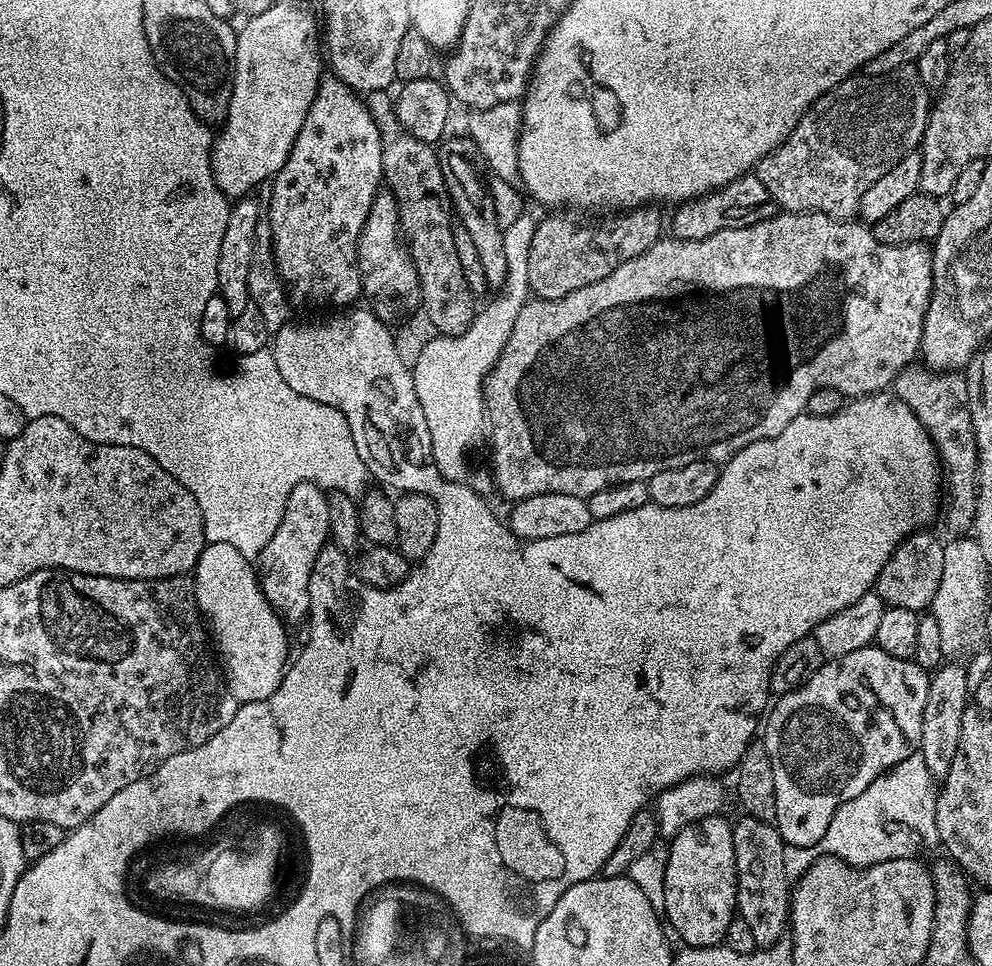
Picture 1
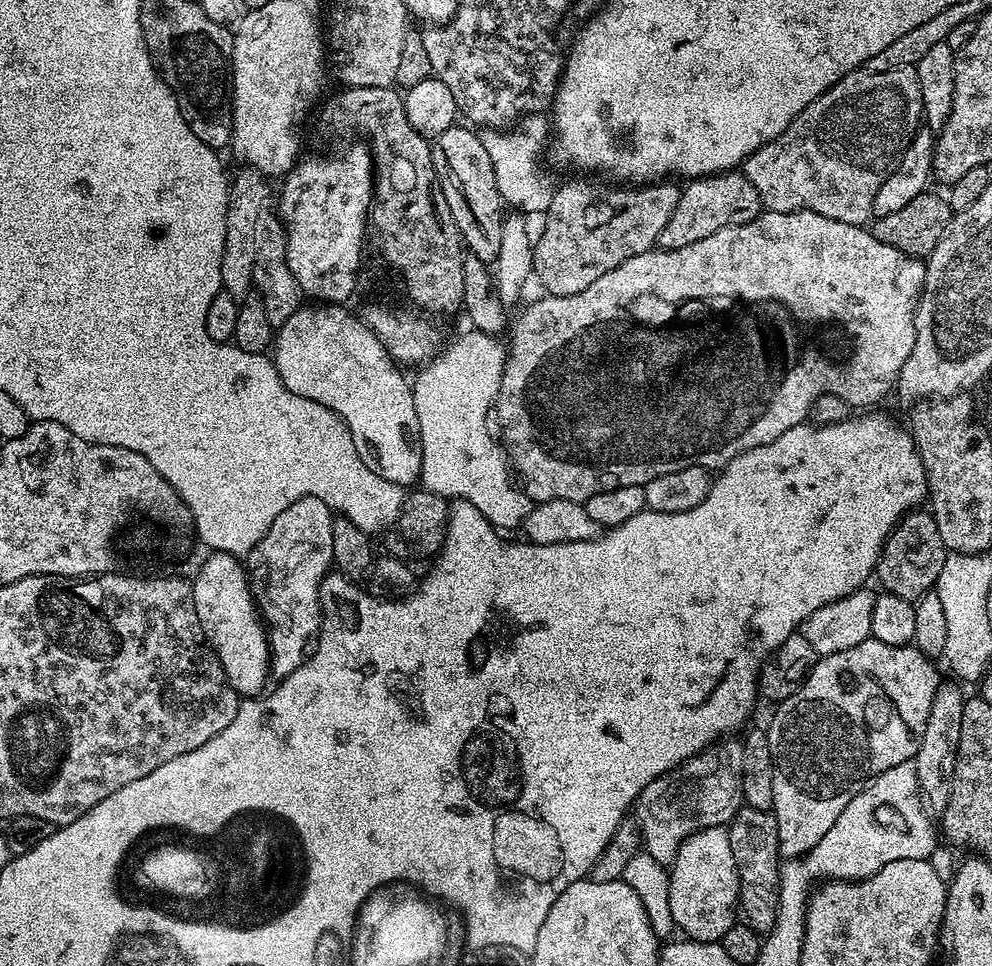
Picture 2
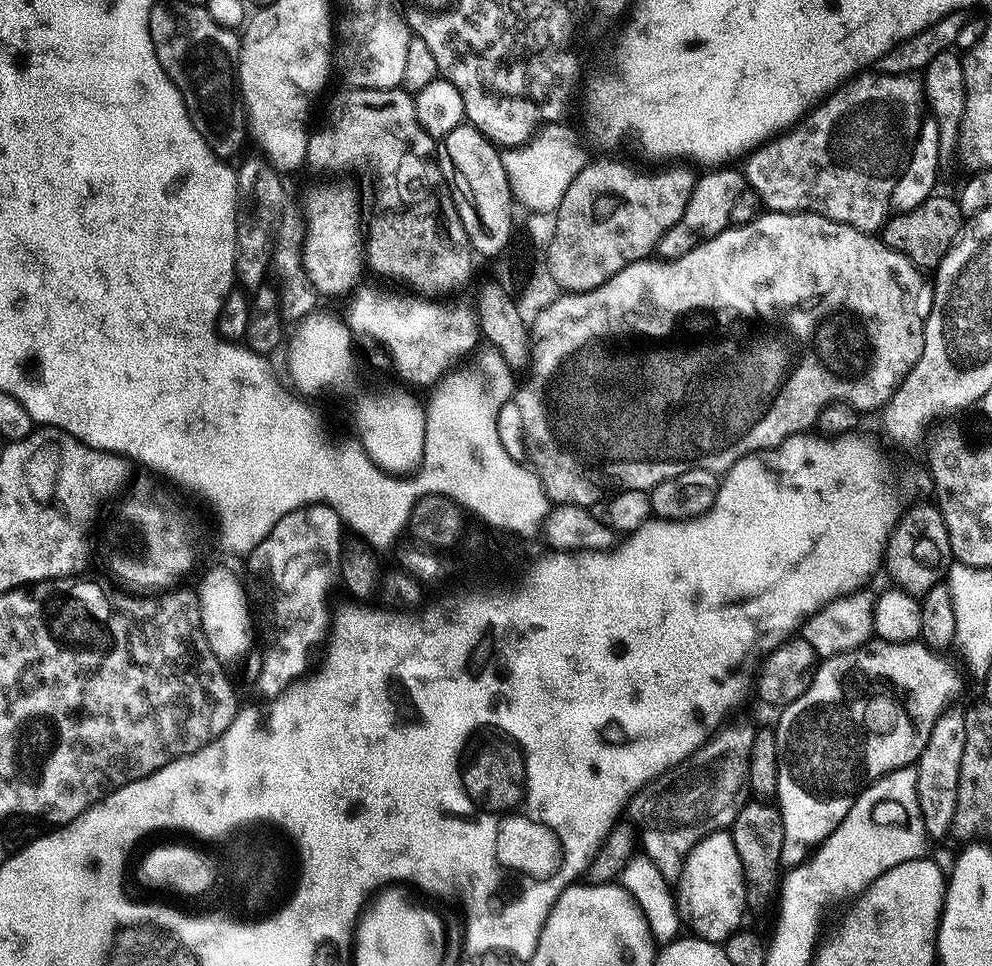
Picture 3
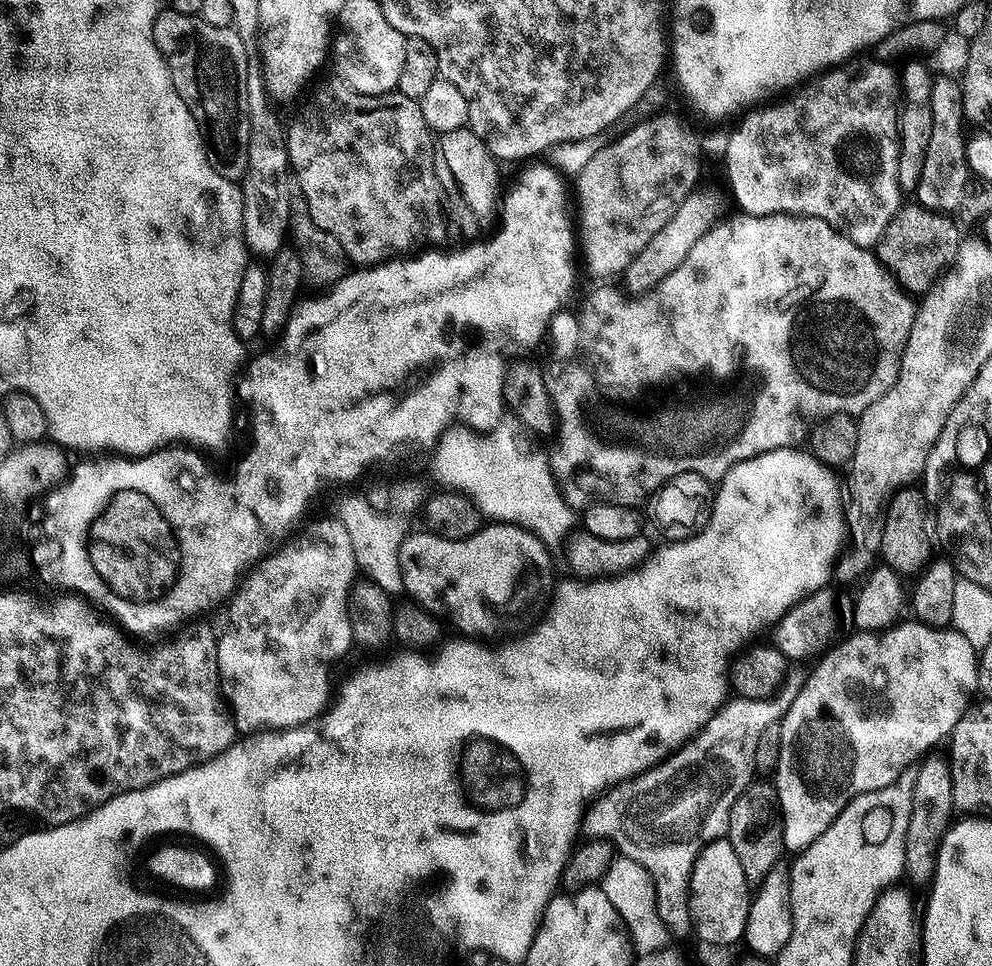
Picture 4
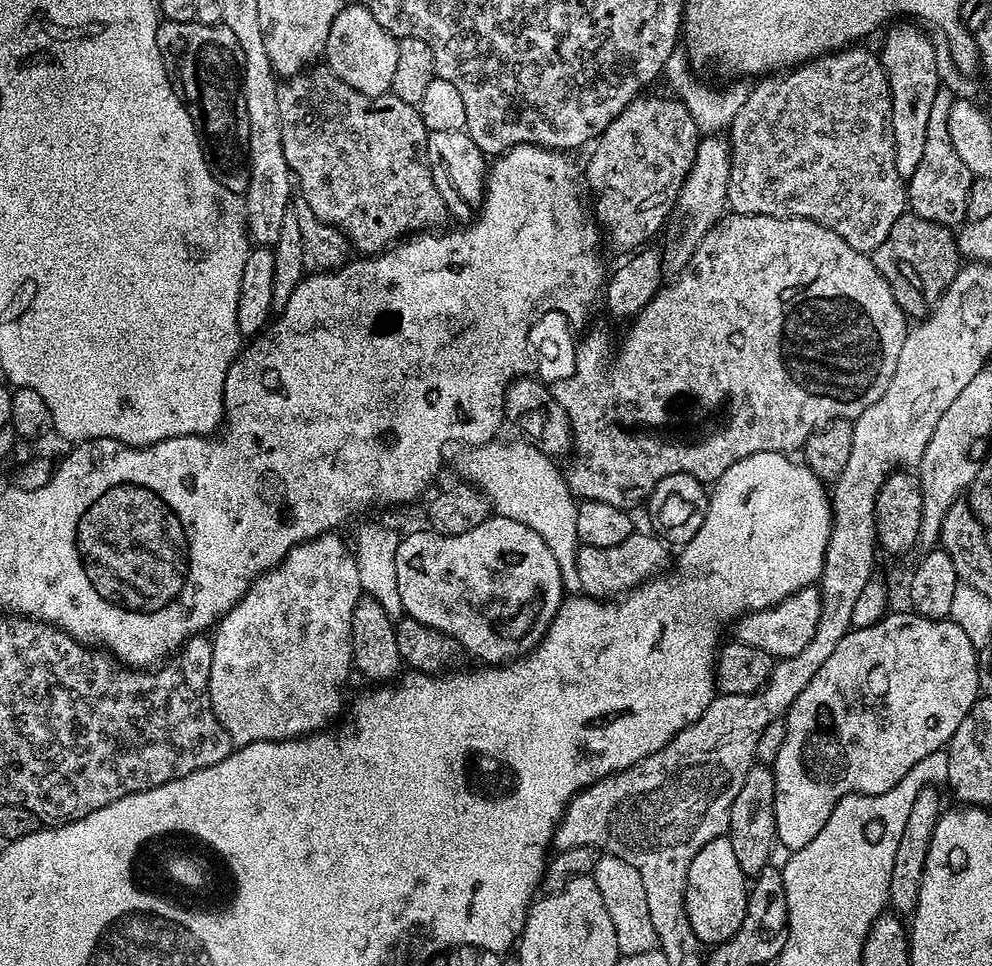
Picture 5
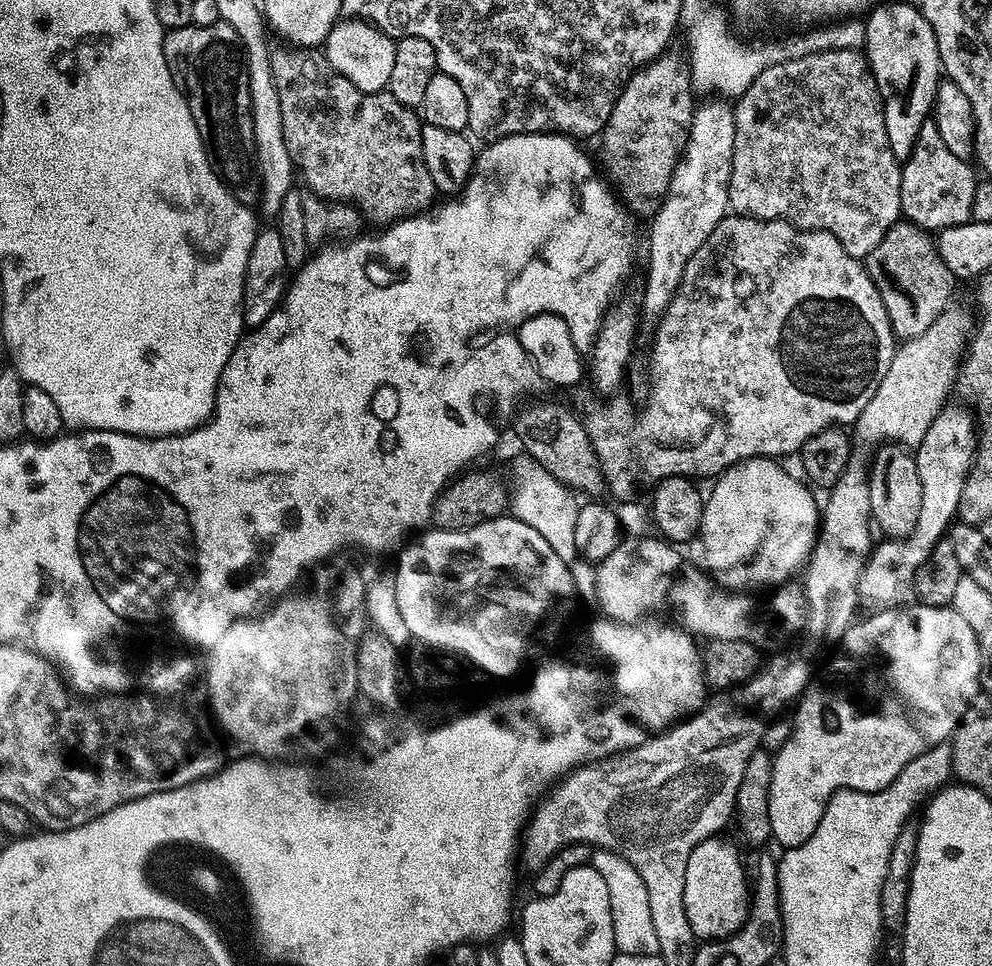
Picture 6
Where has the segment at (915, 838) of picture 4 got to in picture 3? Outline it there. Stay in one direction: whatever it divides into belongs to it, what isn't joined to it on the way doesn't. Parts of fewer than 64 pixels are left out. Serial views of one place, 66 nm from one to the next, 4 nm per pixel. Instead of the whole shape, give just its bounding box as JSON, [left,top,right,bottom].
[915,709,966,840]

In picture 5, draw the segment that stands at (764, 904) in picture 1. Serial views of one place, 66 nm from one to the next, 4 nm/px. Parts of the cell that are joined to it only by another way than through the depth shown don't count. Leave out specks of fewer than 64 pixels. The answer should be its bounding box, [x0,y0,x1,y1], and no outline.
[727,763,777,878]

